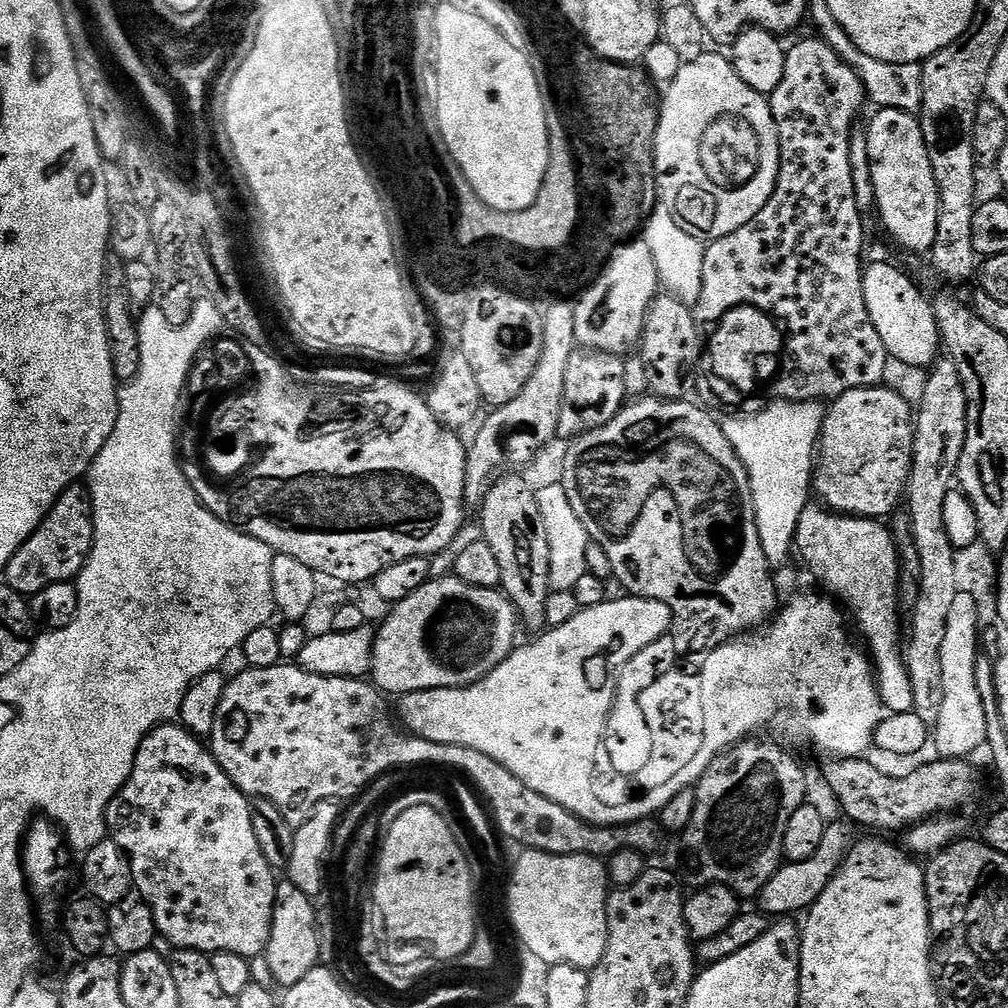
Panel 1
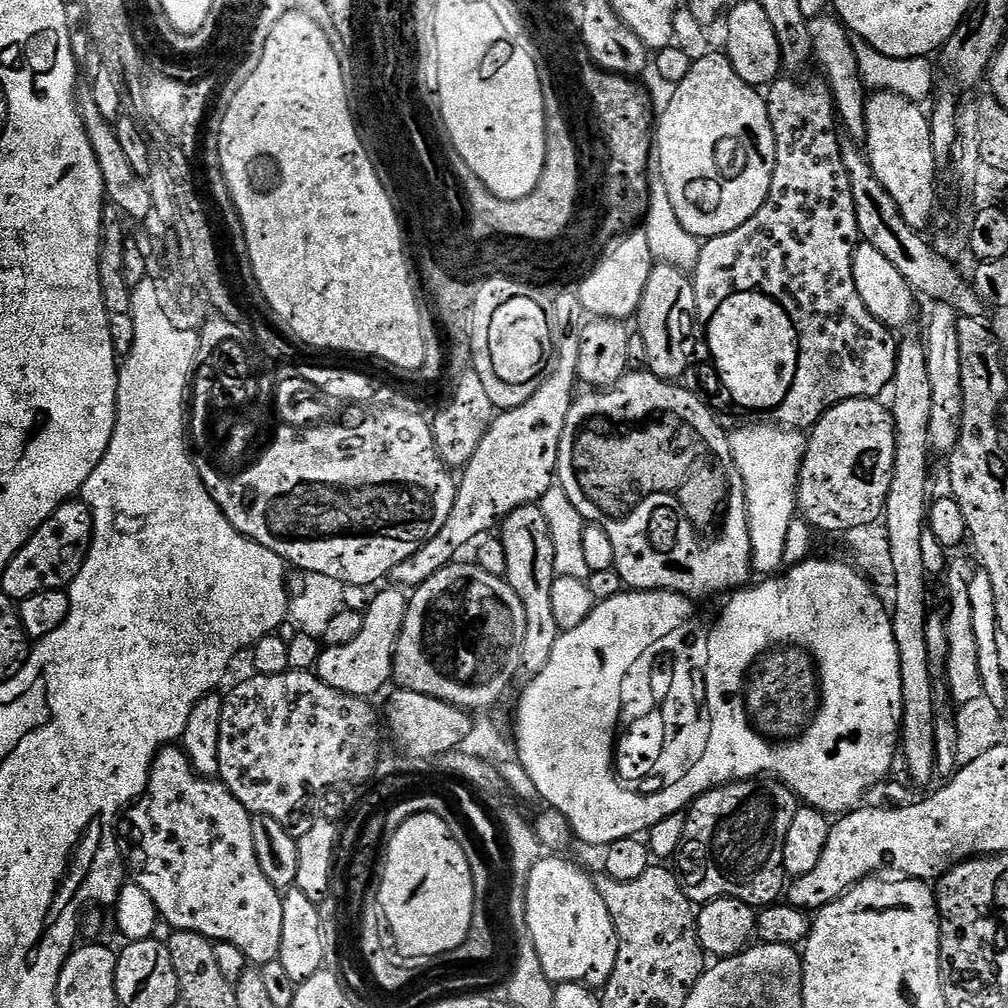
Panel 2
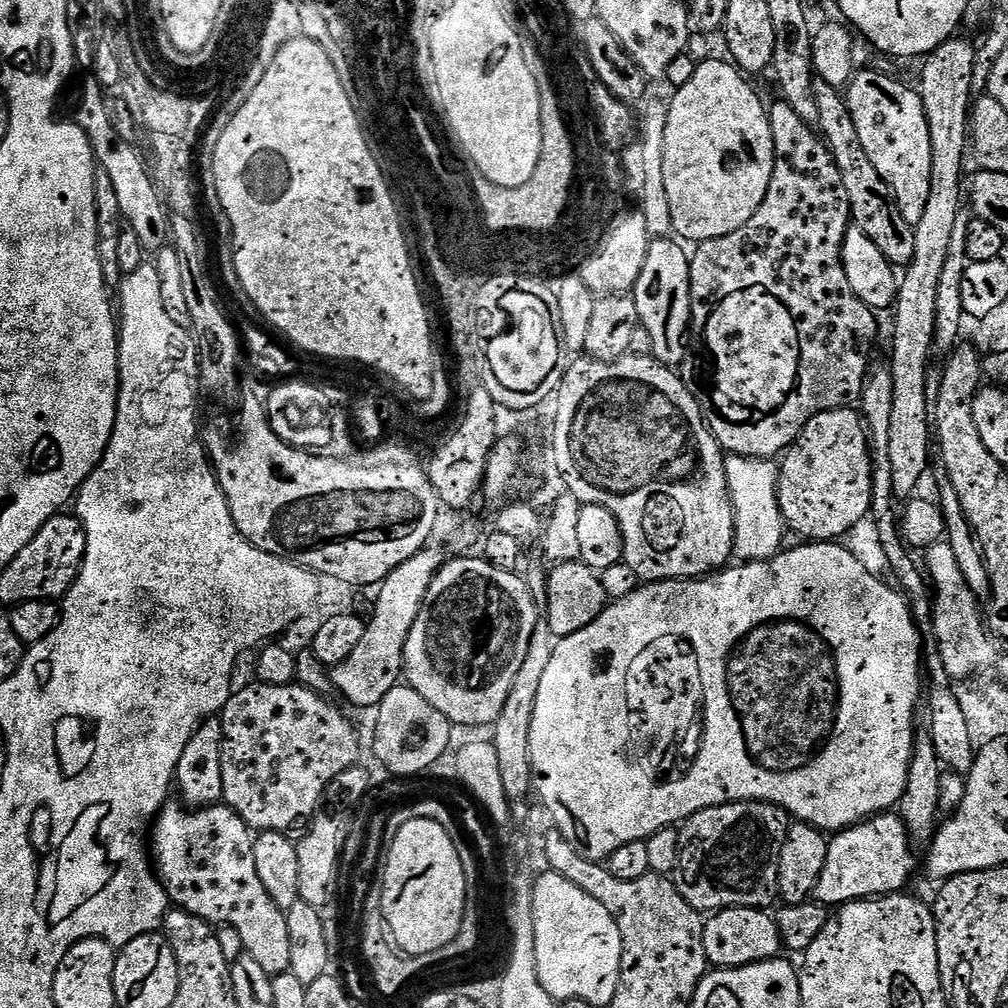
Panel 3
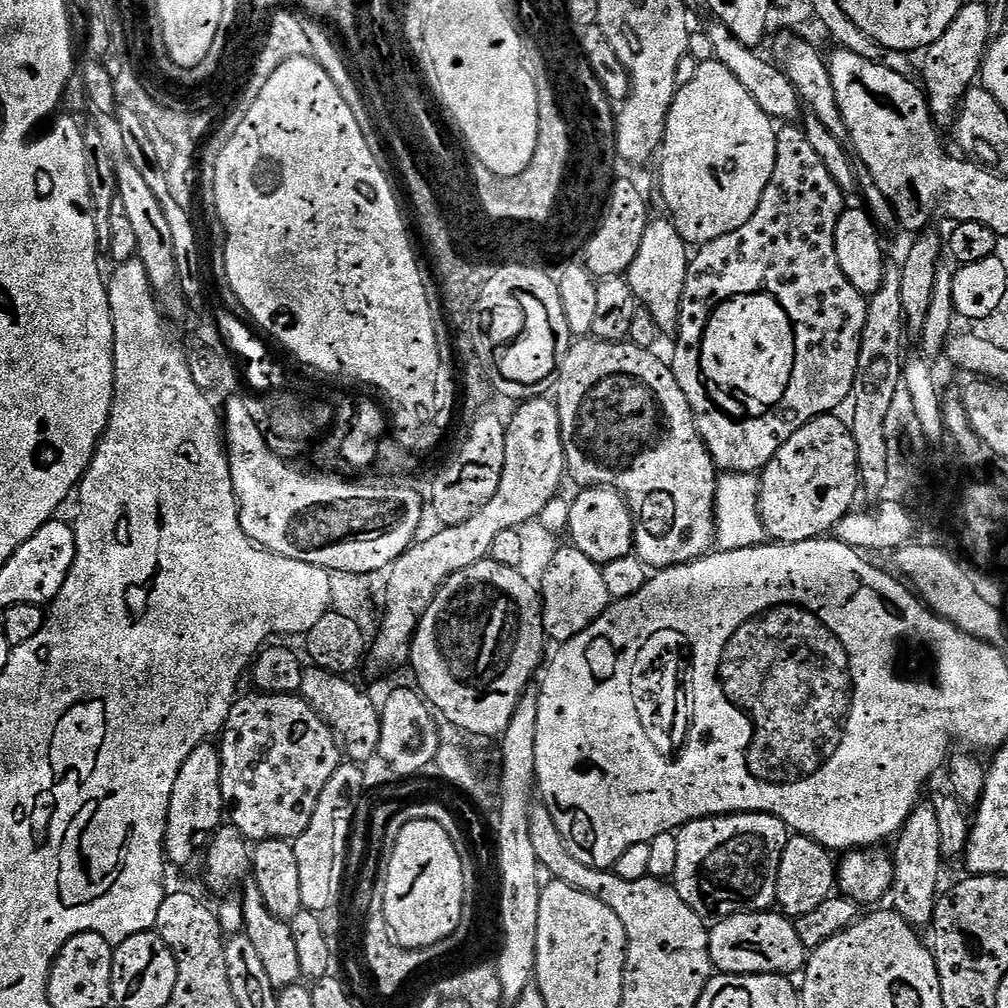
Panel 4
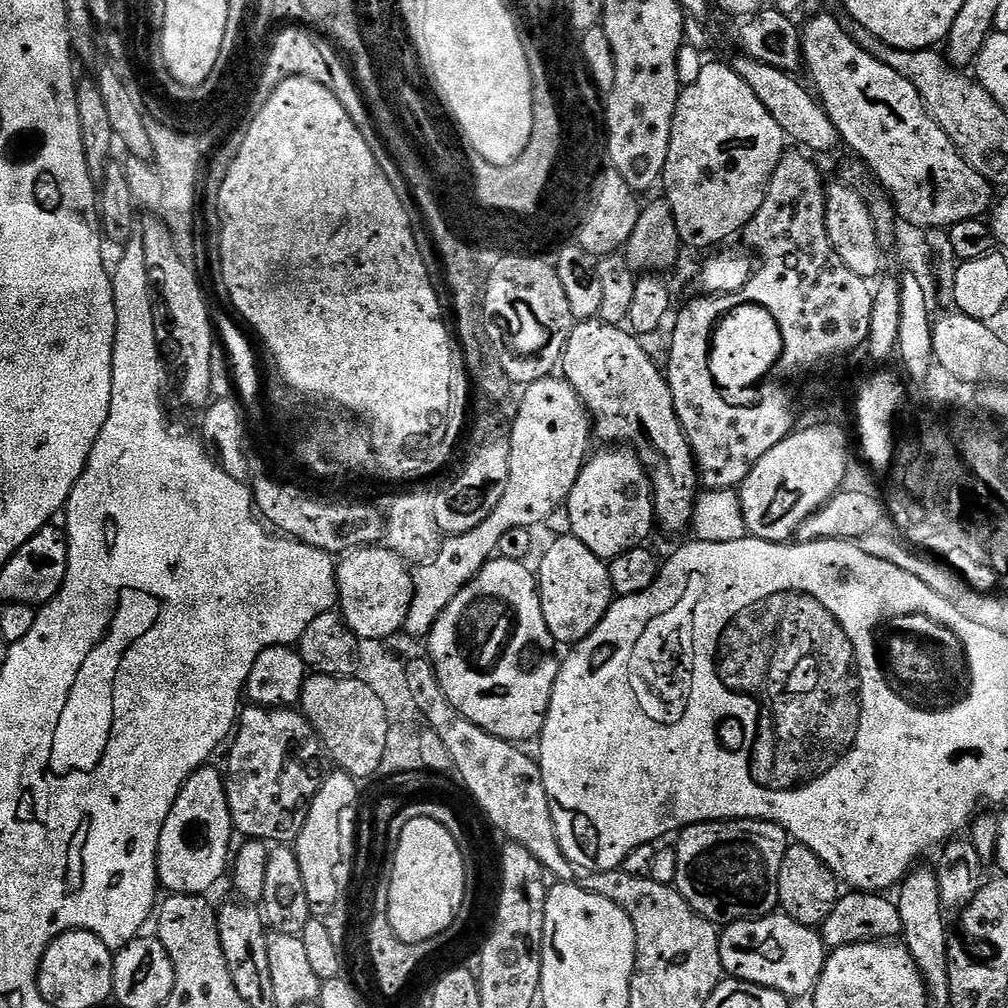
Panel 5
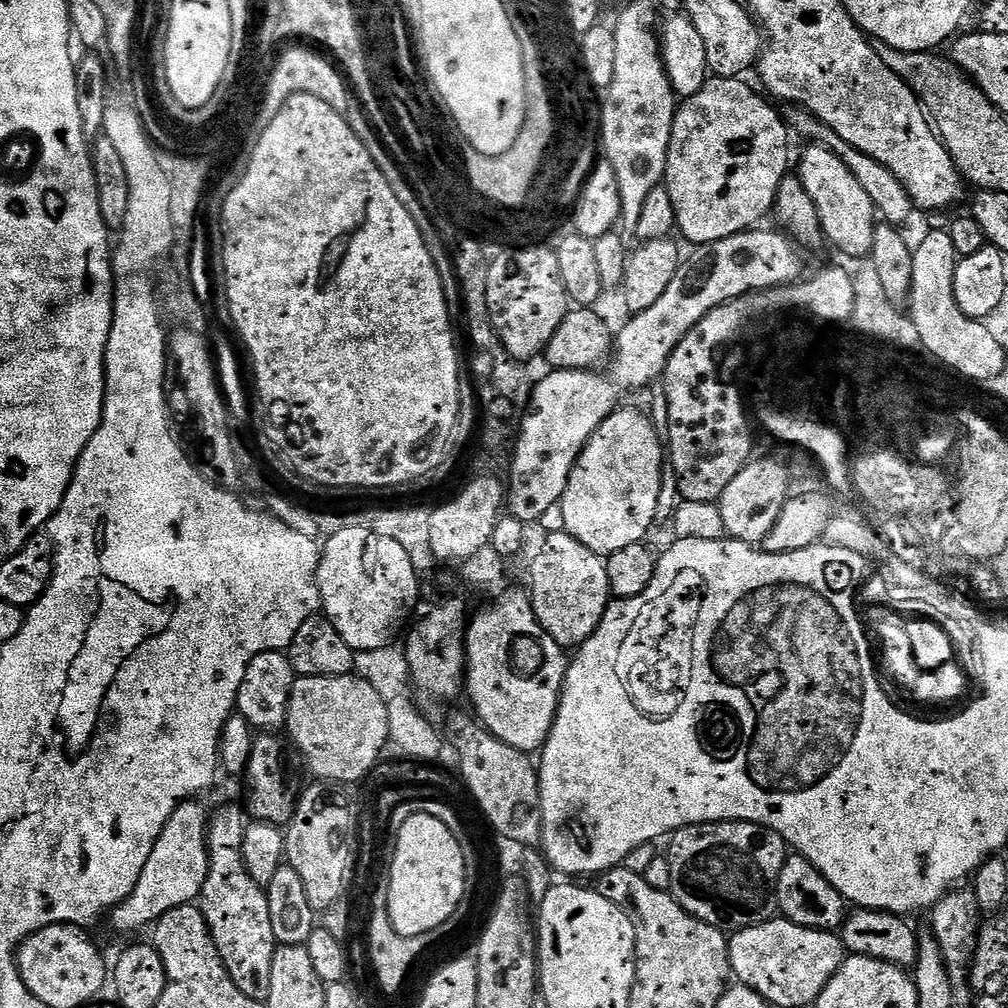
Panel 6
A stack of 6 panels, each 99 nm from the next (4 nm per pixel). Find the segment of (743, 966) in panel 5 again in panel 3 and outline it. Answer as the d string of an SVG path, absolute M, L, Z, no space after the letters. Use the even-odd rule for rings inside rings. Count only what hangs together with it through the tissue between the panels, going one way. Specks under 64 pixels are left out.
M723 908L722 911L709 915L704 922L704 945L706 958L713 969L741 968L744 964L757 964L760 960L771 960L782 952L780 931L773 913L762 908Z

